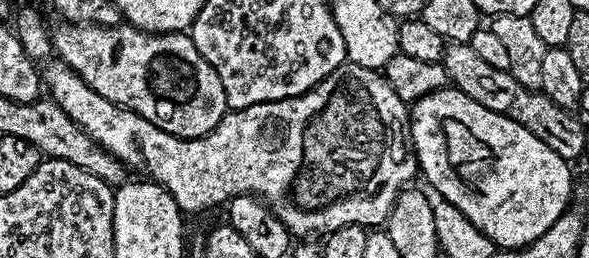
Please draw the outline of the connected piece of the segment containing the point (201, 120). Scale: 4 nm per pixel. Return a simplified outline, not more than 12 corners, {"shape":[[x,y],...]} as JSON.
{"shape":[[61,23],[56,56],[103,99],[206,137],[223,83],[188,32]]}

